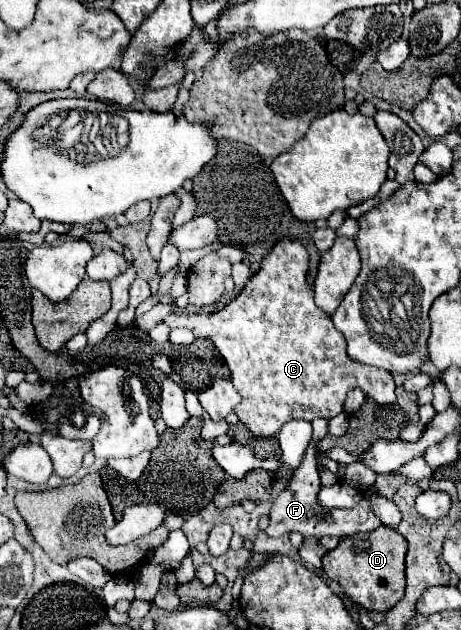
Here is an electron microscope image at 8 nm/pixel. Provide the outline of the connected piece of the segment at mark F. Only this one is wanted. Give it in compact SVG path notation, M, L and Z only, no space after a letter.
M313 419L313 439L307 447L307 453L303 457L303 463L299 469L295 469L289 485L277 495L273 509L269 513L269 527L265 529L265 533L269 537L281 537L283 533L291 533L297 531L303 537L325 537L325 535L337 535L337 537L347 537L359 531L375 531L381 525L381 519L373 513L371 503L369 503L369 491L363 495L363 499L353 507L353 509L331 509L331 511L323 511L317 505L317 493L321 489L319 483L319 471L317 471L317 459L315 459L315 441L323 439L329 433L329 421L327 419Z

